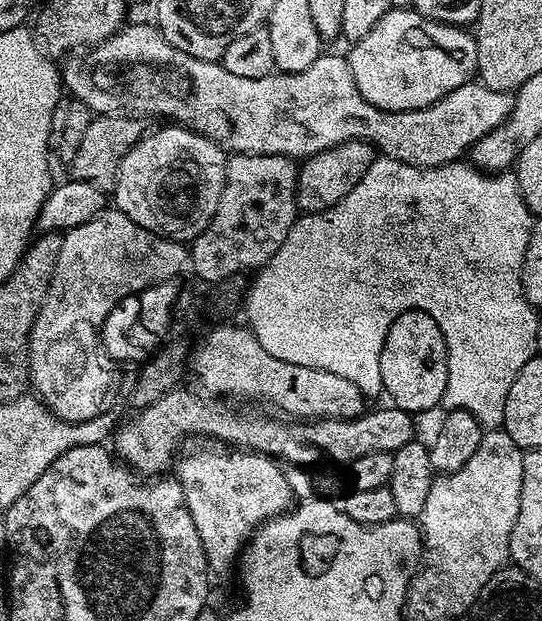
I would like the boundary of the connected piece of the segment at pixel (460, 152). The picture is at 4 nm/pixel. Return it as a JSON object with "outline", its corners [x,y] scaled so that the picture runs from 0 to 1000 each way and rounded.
{"outline":[[[229,39],[205,60],[185,66],[183,72],[186,92],[205,98],[208,105],[205,111],[194,111],[197,118],[186,118],[186,130],[205,130],[201,124],[212,124],[212,114],[223,114],[223,121],[208,127],[208,140],[227,140],[227,185],[303,182],[308,192],[321,192],[328,200],[387,221],[399,233],[428,248],[517,246],[539,256],[565,256],[638,227],[673,227],[705,251],[790,272],[849,258],[871,233],[928,200],[950,172],[950,156],[943,150],[910,147],[887,134],[863,134],[843,140],[843,147],[828,147],[828,153],[801,163],[797,169],[775,176],[697,176],[694,169],[675,163],[659,143],[651,114],[640,106],[640,93],[633,89],[592,89],[554,118],[509,114],[482,127],[445,127],[445,121],[415,114],[404,98],[363,95],[356,89],[341,89],[341,82],[327,82],[327,76],[314,72],[284,39]]]}

